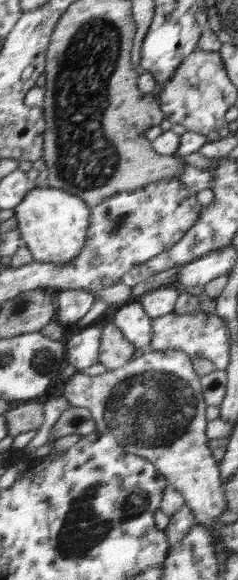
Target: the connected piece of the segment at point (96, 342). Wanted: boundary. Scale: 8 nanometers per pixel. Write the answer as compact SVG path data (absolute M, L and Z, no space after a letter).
M88 327L68 341L68 363L78 370L88 369L98 361L102 327Z

